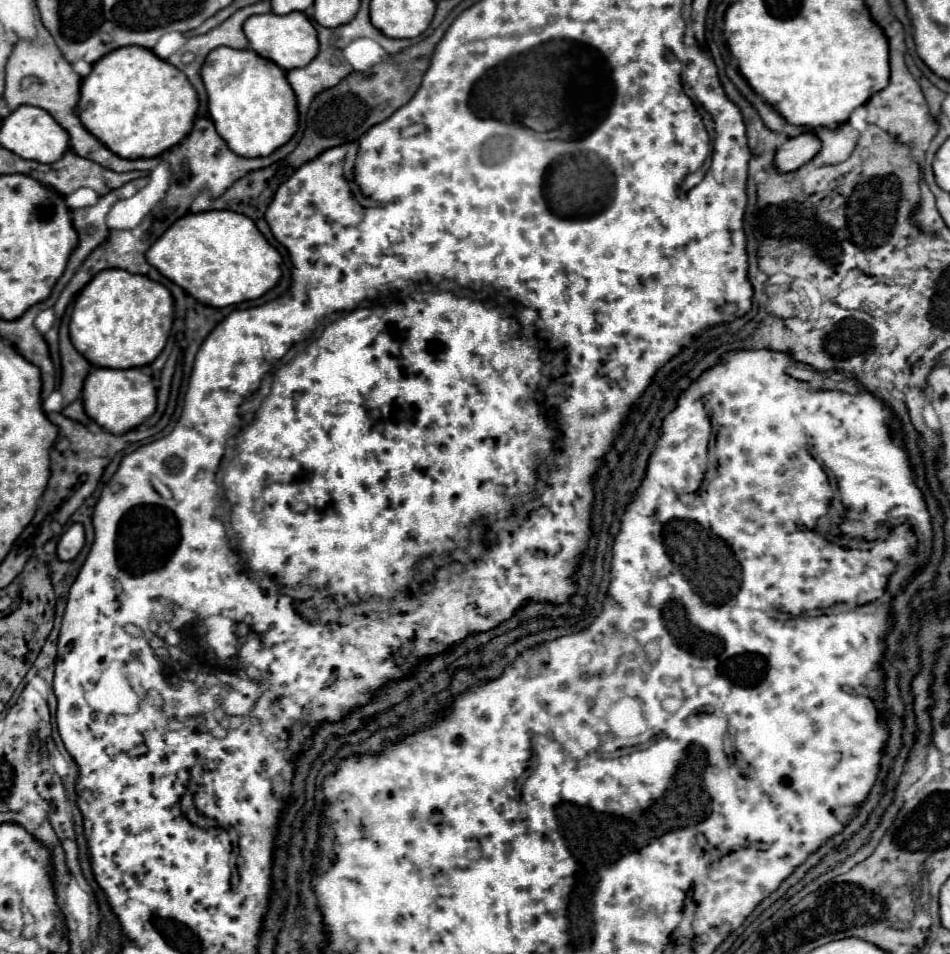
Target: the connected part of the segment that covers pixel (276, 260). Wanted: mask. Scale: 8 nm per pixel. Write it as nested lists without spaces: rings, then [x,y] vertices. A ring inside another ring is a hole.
[[[235,211],[189,213],[147,251],[147,261],[191,297],[209,307],[229,307],[259,299],[281,279],[281,255],[267,243],[255,223]]]

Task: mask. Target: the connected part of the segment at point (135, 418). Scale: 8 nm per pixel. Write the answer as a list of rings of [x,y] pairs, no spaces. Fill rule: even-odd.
[[[93,369],[83,387],[83,405],[87,415],[105,431],[121,435],[135,429],[155,413],[157,391],[153,379],[143,369]]]

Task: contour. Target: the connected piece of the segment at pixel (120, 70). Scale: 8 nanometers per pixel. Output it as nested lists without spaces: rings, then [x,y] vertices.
[[[119,47],[101,57],[81,83],[77,113],[81,123],[123,159],[159,157],[189,131],[199,109],[187,75],[145,47]]]

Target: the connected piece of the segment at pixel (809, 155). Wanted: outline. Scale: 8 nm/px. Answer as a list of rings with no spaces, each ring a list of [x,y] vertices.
[[[801,133],[793,139],[787,139],[777,151],[775,151],[775,159],[773,159],[773,167],[779,173],[789,173],[789,171],[797,171],[797,167],[805,165],[807,161],[811,161],[817,151],[821,149],[821,143],[815,135],[811,133]]]

